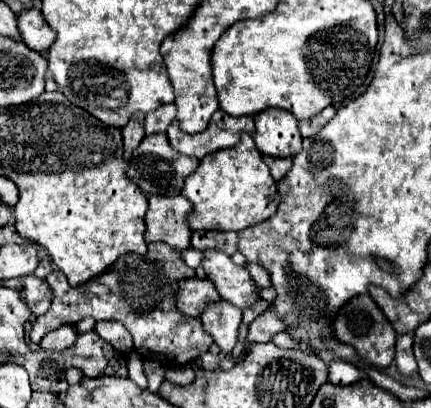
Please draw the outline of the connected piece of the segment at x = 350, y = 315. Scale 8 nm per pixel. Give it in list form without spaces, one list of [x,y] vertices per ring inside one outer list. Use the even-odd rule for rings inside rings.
[[[368,294],[352,298],[338,312],[336,322],[334,322],[334,332],[340,342],[354,346],[356,352],[360,354],[360,358],[364,358],[368,364],[372,364],[378,370],[384,370],[394,360],[394,346],[396,346],[398,334],[394,332],[392,324],[386,320],[386,316],[380,312],[380,308],[374,304],[374,300]]]

